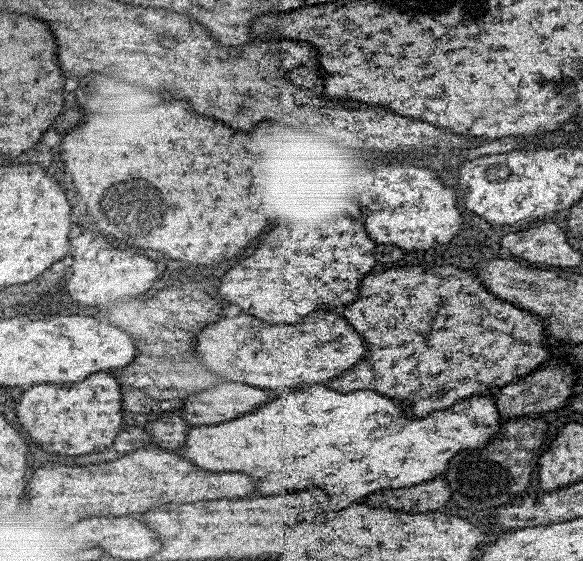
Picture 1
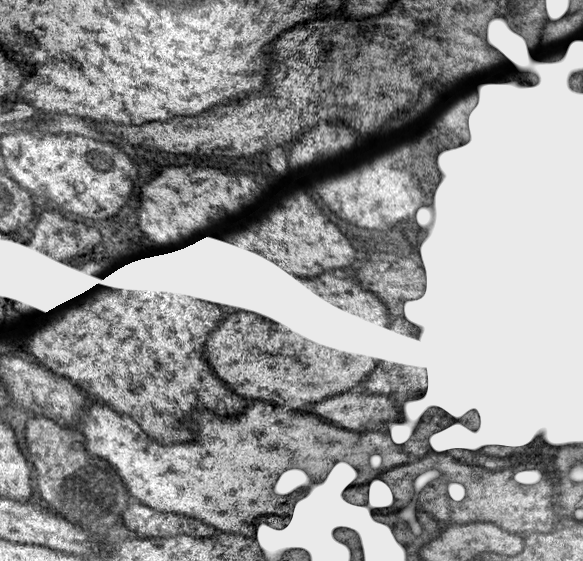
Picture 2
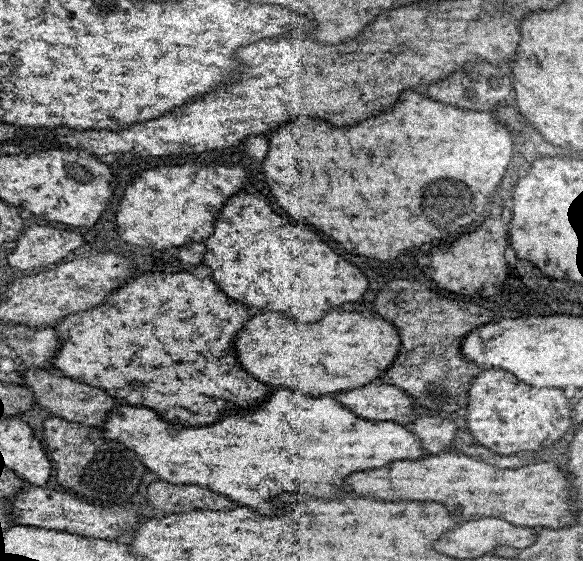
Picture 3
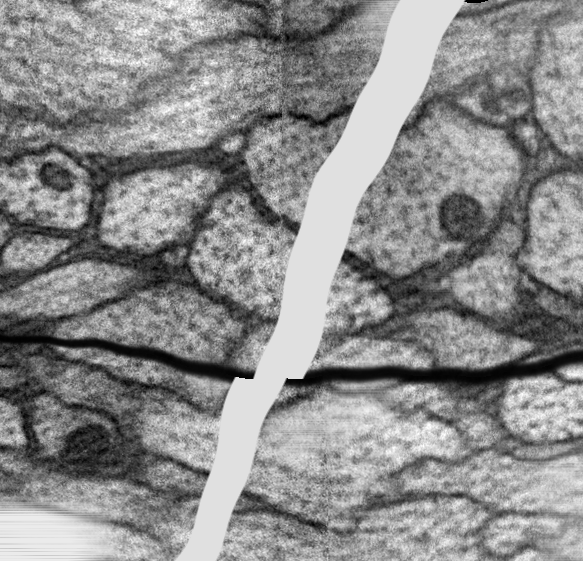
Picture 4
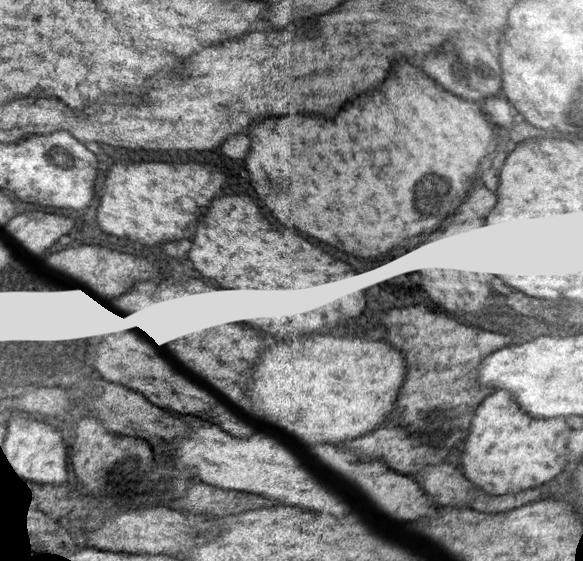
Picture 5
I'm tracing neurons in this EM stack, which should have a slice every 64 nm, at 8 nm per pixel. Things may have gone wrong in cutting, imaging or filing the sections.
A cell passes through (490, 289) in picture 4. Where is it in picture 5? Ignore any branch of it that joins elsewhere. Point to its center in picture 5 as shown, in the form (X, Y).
(460, 283)

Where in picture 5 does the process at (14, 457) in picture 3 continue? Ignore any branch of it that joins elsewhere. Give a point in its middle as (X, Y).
(36, 452)

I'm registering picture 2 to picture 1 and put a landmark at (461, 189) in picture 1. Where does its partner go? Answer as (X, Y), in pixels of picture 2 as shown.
(138, 182)

